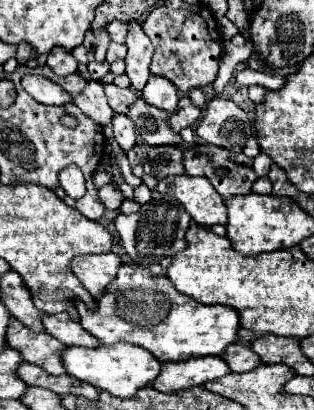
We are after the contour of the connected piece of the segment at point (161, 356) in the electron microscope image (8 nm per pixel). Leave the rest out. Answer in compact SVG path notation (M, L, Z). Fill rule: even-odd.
M121 264L115 282L107 284L103 294L95 298L97 302L95 310L85 308L85 304L79 298L71 298L79 310L81 326L103 344L129 342L149 350L159 362L183 362L193 356L217 354L227 362L231 372L245 372L261 364L249 346L233 344L239 330L239 316L235 316L231 308L223 308L221 304L213 306L199 304L189 296L177 292L165 276L147 276L147 274L151 272L147 272L143 266ZM165 300L169 302L167 316L165 316Z

